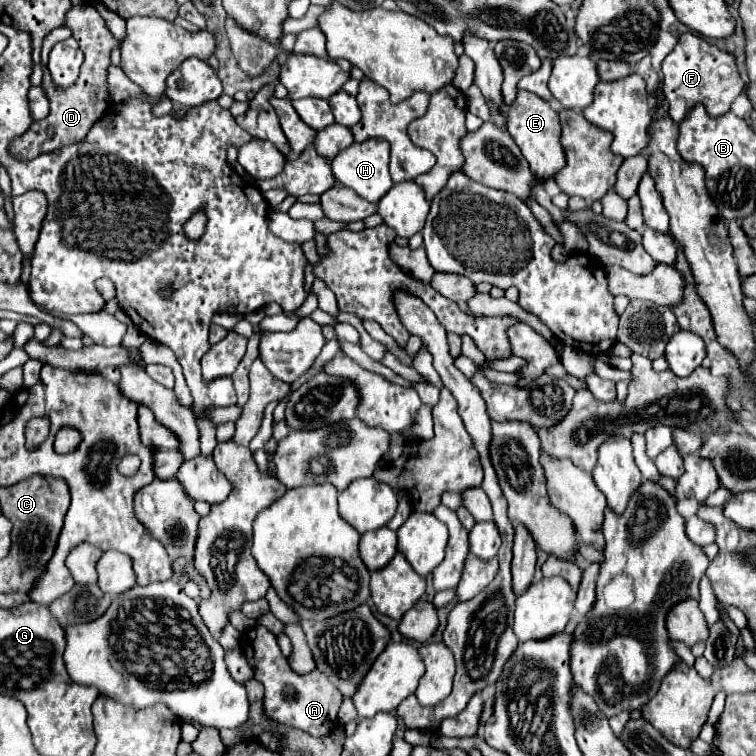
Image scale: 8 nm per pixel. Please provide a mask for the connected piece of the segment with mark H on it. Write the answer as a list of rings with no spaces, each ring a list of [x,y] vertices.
[[[365,140],[365,142],[355,142],[345,152],[339,152],[337,158],[331,162],[335,180],[343,186],[349,186],[357,192],[357,196],[377,204],[381,196],[393,186],[393,180],[389,176],[389,142],[387,140]]]

